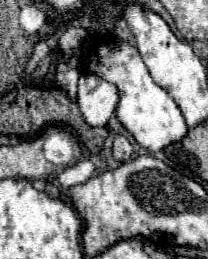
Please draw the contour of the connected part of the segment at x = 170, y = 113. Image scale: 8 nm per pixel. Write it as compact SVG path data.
M114 39L114 43L110 41L110 45L104 45L104 61L98 61L96 55L90 55L88 71L96 73L98 77L104 77L106 81L112 81L120 89L120 103L116 107L116 115L118 115L120 123L126 127L126 131L132 133L132 137L142 147L146 147L148 151L154 153L154 151L162 151L164 147L178 143L186 137L188 125L184 121L180 107L164 89L160 89L152 81L136 47Z

